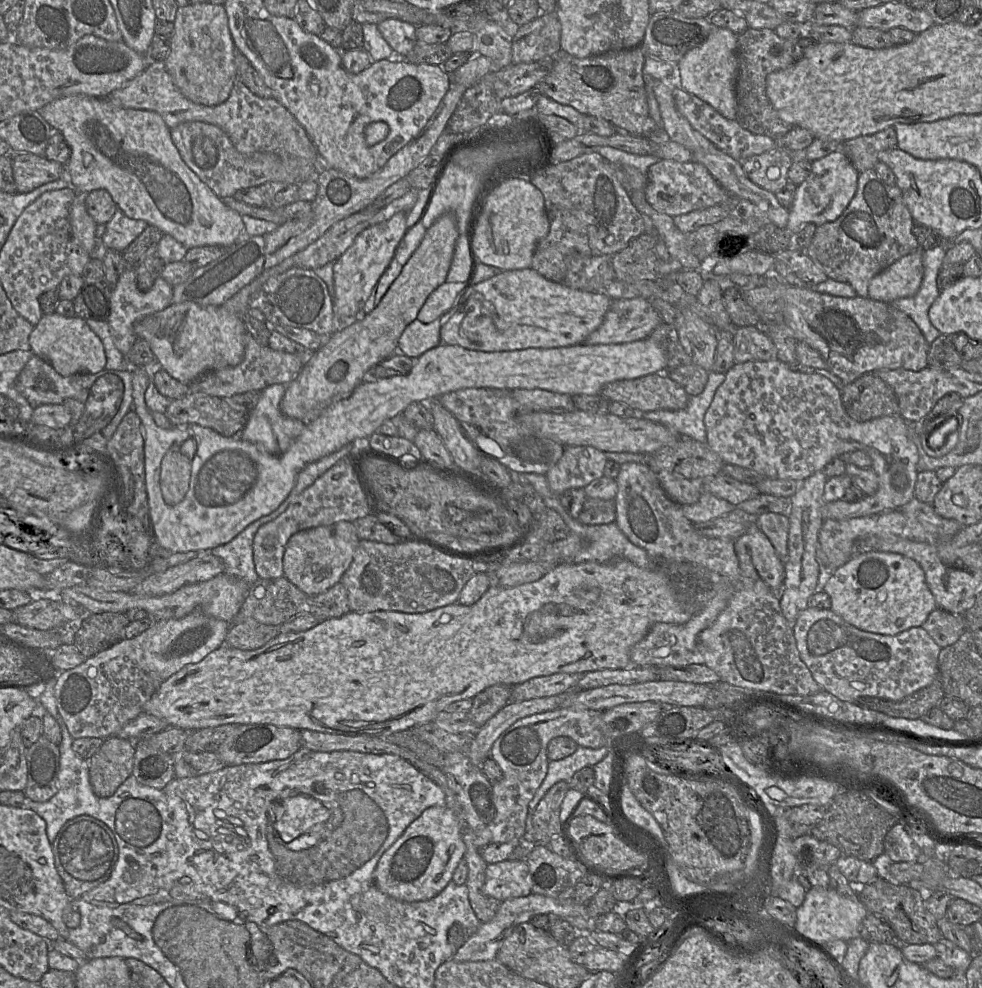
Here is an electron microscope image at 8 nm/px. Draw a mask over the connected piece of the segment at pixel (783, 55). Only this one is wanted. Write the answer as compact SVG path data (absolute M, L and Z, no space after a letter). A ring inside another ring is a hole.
M747 28L738 35L738 76L735 87L737 113L736 121L753 134L780 139L794 126L785 122L772 106L766 94L766 78L769 74L784 70L796 63L794 49L797 41L779 37L771 29Z

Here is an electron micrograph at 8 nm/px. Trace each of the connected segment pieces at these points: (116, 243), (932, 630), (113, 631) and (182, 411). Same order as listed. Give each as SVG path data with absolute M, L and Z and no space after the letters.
M118 207L113 218L106 224L103 244L107 249L123 252L148 225L144 220L127 217Z
M939 607L930 613L922 627L940 648L957 642L966 630L962 615L952 614Z
M126 613L87 614L77 628L73 644L87 659L124 639L129 623Z
M190 392L171 400L165 412L173 426L197 424L229 438L238 437L249 413L246 407L235 403L232 398Z

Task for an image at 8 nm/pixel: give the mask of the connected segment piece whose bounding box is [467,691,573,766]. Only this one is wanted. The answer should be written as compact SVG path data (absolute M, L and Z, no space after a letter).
M564 693L525 700L518 703L507 703L497 714L495 714L476 734L472 744L469 746L467 756L475 765L481 766L490 757L493 744L498 737L519 719L533 714L555 710L573 693Z

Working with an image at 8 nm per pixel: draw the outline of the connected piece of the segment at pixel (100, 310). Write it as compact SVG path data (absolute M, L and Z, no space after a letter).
M85 281L73 300L75 314L83 319L108 321L111 313L111 290L104 281Z

